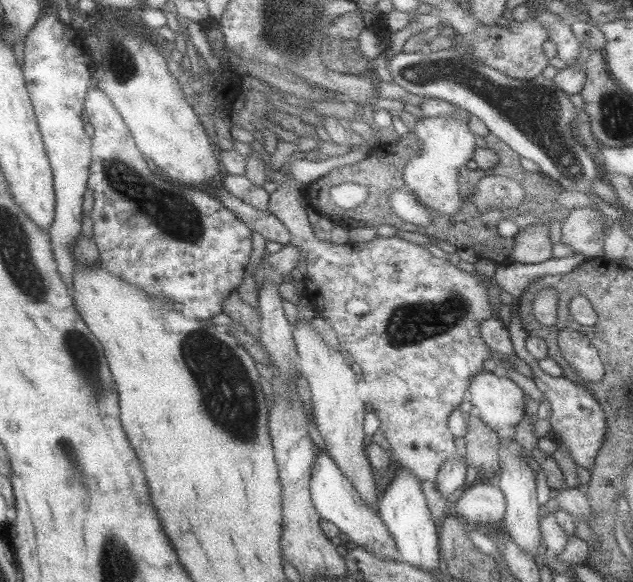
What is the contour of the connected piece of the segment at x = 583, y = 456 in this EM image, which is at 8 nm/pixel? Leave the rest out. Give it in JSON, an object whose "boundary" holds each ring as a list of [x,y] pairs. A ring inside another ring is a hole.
{"boundary":[[[518,305],[518,310],[516,313],[512,314],[511,322],[508,326],[508,329],[510,330],[510,337],[515,349],[515,354],[520,359],[529,360],[530,367],[532,368],[532,379],[534,380],[534,383],[551,403],[550,423],[552,424],[552,431],[555,434],[552,440],[558,443],[558,449],[563,449],[563,447],[567,447],[567,449],[569,449],[574,465],[581,466],[581,468],[592,471],[593,464],[595,463],[598,452],[604,442],[604,432],[606,429],[606,416],[604,410],[597,402],[597,399],[593,396],[593,392],[591,392],[585,385],[575,384],[563,375],[554,377],[553,375],[547,374],[541,370],[538,360],[535,359],[534,356],[531,356],[531,353],[527,350],[526,340],[529,334],[523,324],[519,309]]]}

